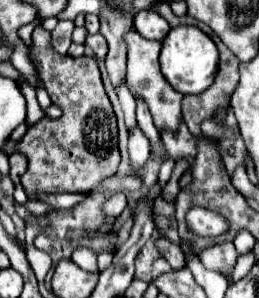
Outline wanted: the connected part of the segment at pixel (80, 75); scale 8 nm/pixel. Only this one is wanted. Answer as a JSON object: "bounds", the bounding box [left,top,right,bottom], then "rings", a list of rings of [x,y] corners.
{"bounds":[19,24,119,196],"rings":[[[38,24],[31,35],[31,56],[37,64],[39,76],[49,92],[53,104],[59,104],[63,116],[59,120],[39,120],[35,126],[27,130],[23,136],[19,150],[29,158],[29,168],[21,176],[21,184],[27,196],[35,192],[83,192],[87,188],[99,186],[101,180],[115,174],[119,166],[119,148],[117,148],[117,120],[111,108],[111,102],[103,90],[101,74],[95,58],[91,56],[63,56],[51,48],[51,34],[41,24]]]}

